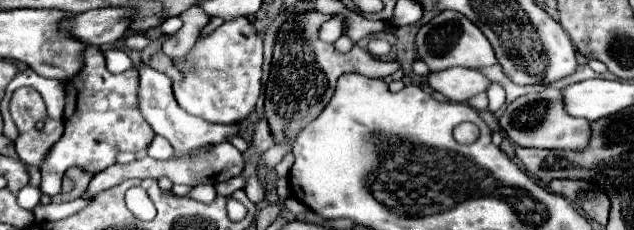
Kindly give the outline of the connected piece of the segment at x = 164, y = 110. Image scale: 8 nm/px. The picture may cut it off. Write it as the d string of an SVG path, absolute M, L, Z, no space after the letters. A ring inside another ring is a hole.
M143 66L139 70L141 74L141 84L139 84L139 110L143 114L143 118L151 124L153 132L159 134L159 136L165 136L175 152L181 156L193 148L199 148L199 146L207 146L207 144L219 144L219 142L225 142L229 140L231 136L237 136L239 134L239 126L237 124L231 124L231 126L221 126L221 124L209 124L197 116L191 116L187 114L185 110L179 108L179 104L175 102L175 96L173 96L173 80L149 66ZM163 80L165 80L165 96L163 96Z

